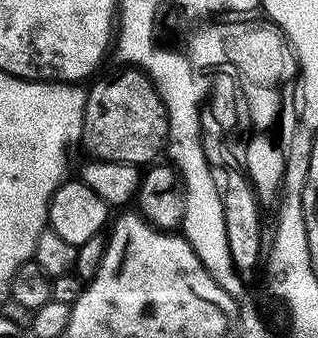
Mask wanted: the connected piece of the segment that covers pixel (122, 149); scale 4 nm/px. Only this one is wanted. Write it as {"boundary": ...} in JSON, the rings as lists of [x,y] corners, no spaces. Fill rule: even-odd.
{"boundary":[[[119,69],[116,75],[94,80],[95,88],[85,95],[83,108],[82,150],[88,151],[92,160],[101,163],[124,163],[133,169],[143,169],[154,164],[164,154],[171,137],[171,126],[165,109],[165,101],[159,96],[159,89],[146,71]]]}

